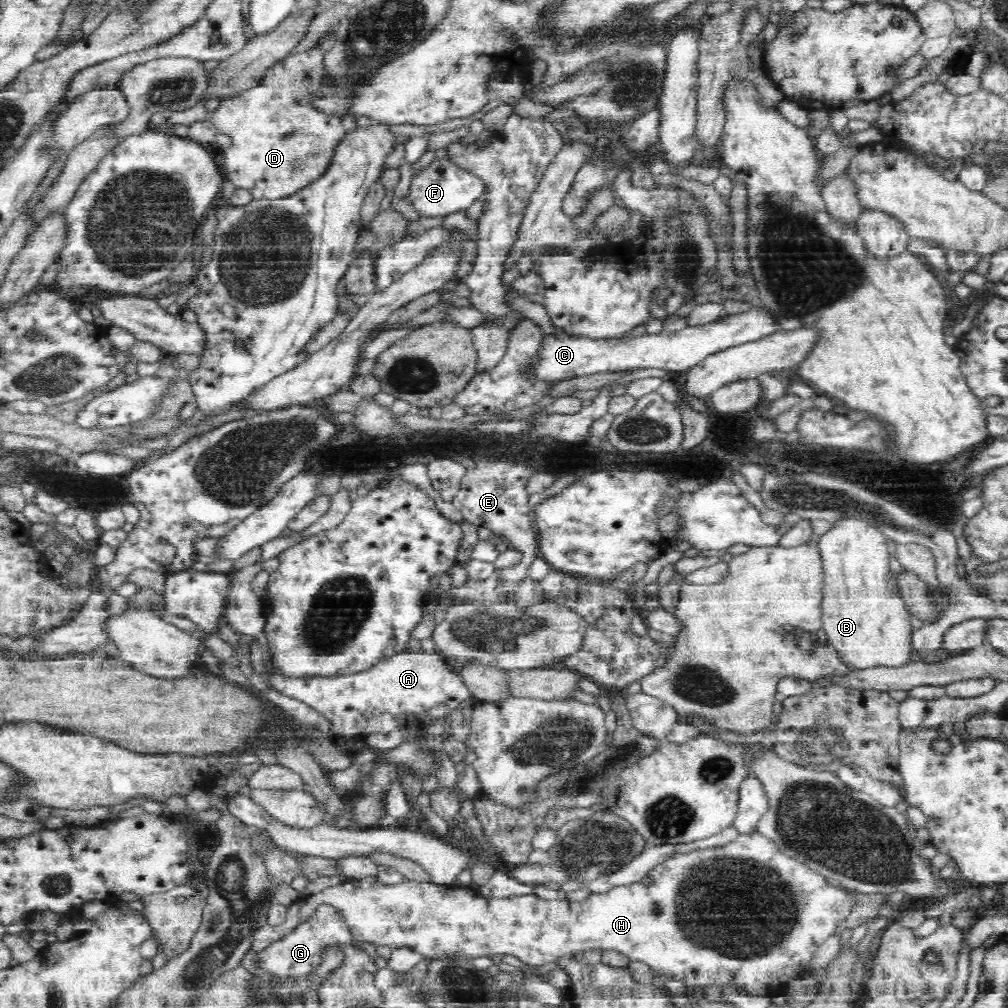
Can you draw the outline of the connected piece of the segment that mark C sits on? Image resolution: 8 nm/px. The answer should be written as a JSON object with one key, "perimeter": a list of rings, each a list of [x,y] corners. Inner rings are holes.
{"perimeter":[[[757,305],[750,311],[726,316],[726,320],[704,326],[688,326],[676,334],[650,334],[646,332],[619,341],[592,340],[588,337],[569,335],[561,331],[542,331],[538,350],[531,361],[517,370],[522,381],[532,385],[537,383],[554,384],[563,380],[580,378],[600,373],[630,373],[638,368],[662,368],[667,371],[682,371],[692,368],[707,356],[738,345],[756,342],[774,334],[777,326],[767,312]]]}

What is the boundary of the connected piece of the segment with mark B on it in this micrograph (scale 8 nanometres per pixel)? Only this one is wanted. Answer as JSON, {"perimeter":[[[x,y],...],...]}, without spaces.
{"perimeter":[[[838,520],[818,543],[824,567],[820,635],[849,670],[899,669],[912,659],[910,615],[889,569],[892,546],[859,520]]]}

